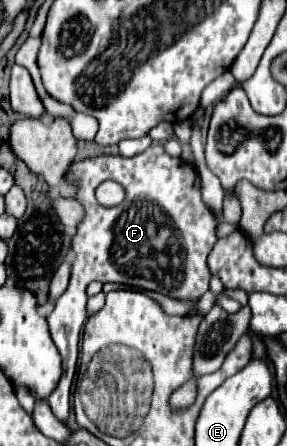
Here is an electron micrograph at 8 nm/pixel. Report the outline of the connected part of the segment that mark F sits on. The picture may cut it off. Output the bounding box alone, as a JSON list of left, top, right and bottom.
[46,144,222,422]

